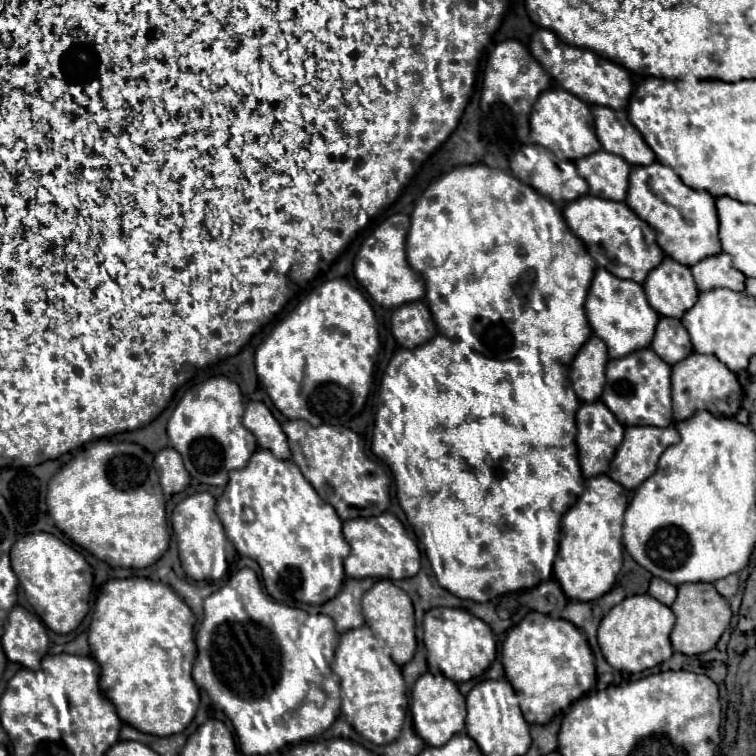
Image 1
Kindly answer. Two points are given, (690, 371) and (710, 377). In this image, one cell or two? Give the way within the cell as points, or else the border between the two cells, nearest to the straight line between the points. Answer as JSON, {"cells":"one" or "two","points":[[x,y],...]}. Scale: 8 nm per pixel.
{"cells":"one","points":[[698,377]]}

